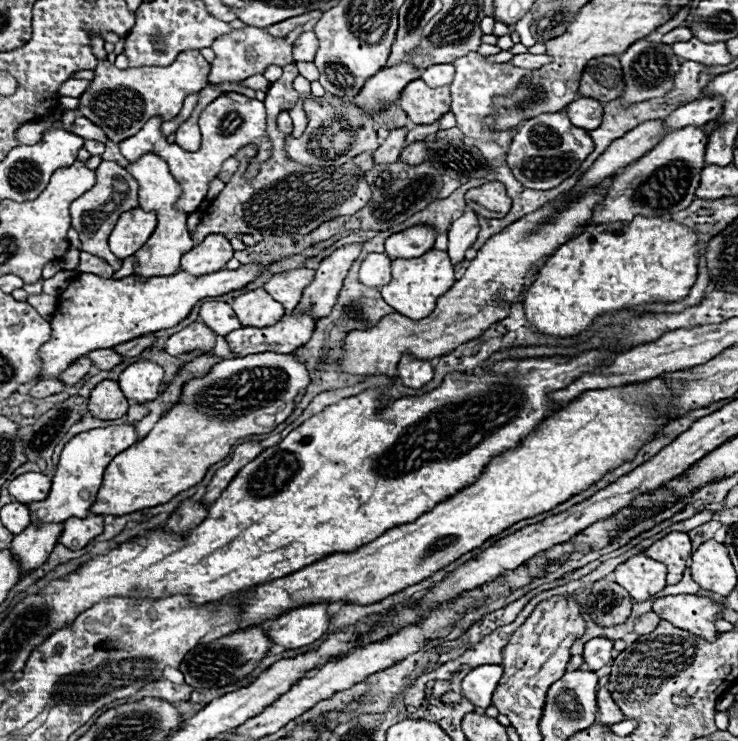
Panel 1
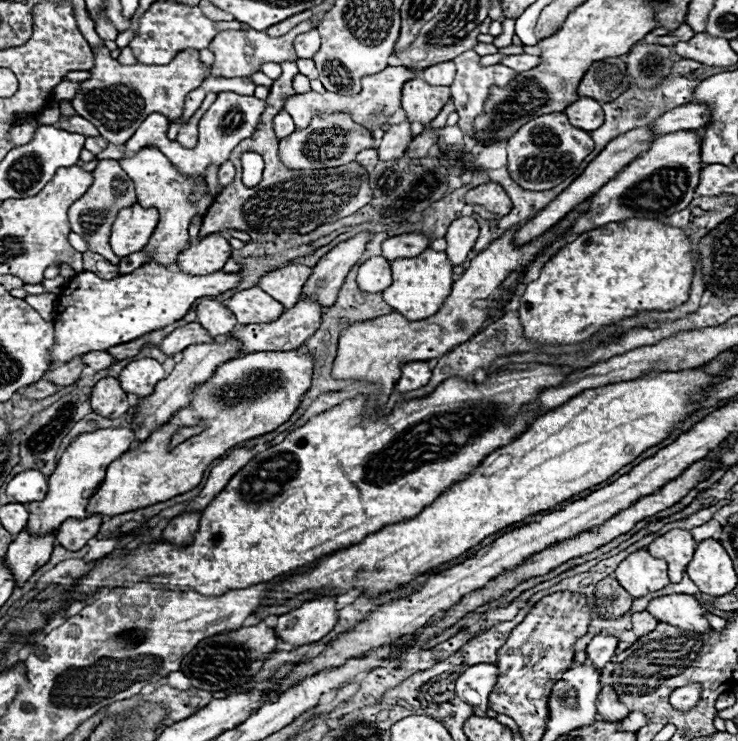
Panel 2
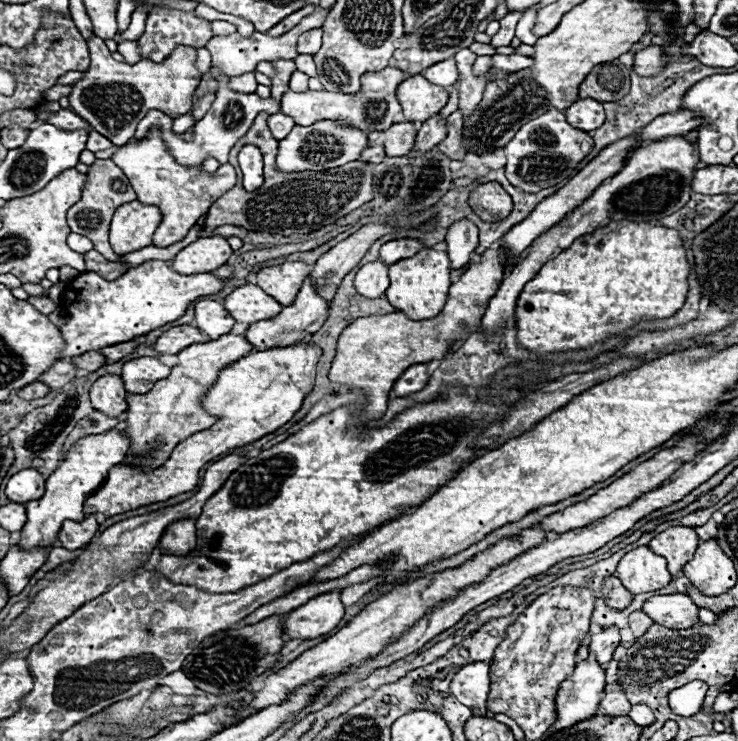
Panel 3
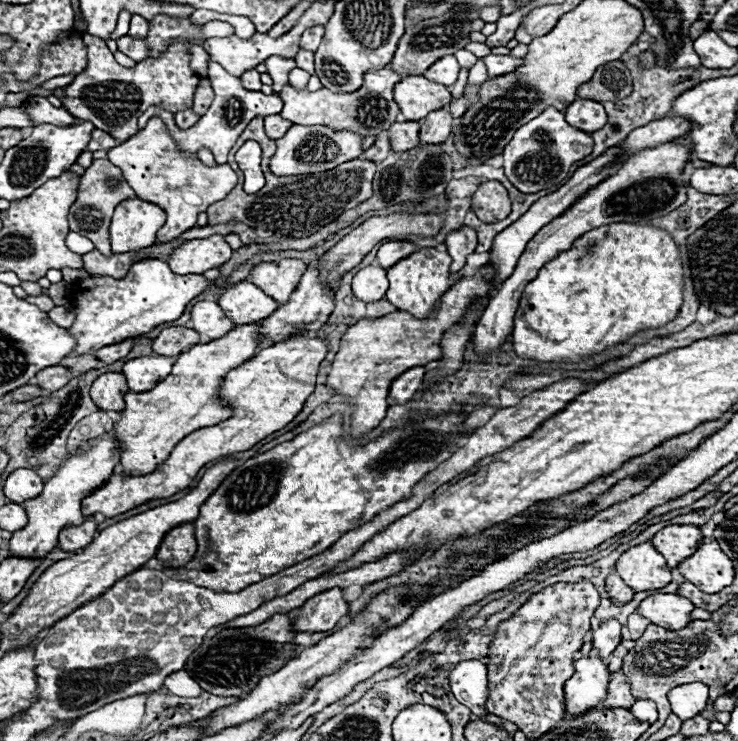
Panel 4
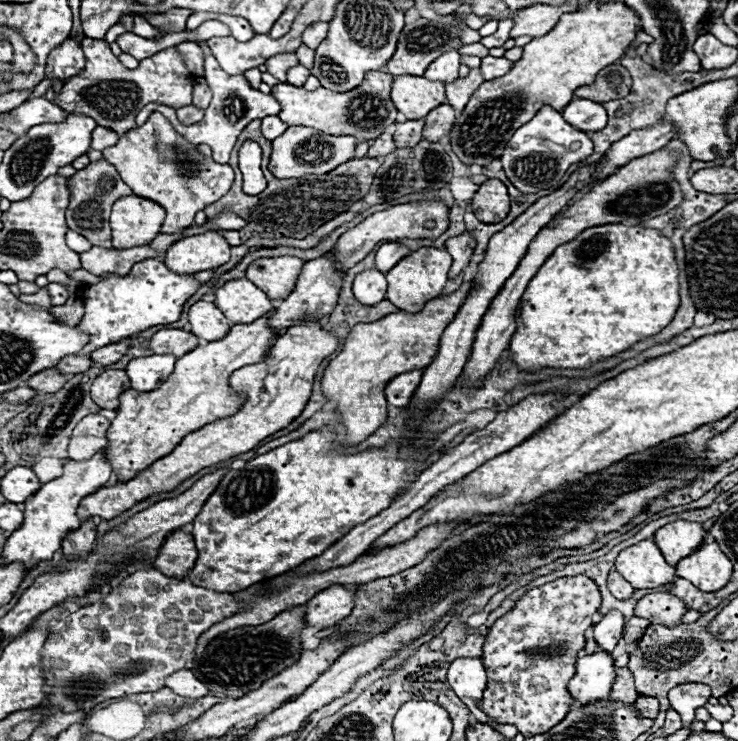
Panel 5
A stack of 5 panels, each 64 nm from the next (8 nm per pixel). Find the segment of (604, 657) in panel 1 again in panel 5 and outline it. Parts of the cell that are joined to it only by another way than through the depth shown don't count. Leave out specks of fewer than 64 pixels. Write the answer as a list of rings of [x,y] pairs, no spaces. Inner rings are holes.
[[[608,612],[596,626],[594,626],[594,640],[604,652],[612,652],[622,638],[624,620],[620,612]]]

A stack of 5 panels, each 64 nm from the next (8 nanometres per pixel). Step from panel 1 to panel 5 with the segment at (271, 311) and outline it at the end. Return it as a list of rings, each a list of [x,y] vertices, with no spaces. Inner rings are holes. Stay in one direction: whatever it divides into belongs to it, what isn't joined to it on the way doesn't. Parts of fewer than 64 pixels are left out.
[[[230,280],[216,292],[214,304],[232,324],[246,324],[268,314],[274,304],[250,280]]]

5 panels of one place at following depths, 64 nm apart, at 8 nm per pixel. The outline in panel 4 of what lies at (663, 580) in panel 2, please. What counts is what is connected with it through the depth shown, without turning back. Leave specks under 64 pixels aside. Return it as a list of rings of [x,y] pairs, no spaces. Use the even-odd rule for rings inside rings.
[[[650,542],[626,550],[616,562],[616,572],[630,584],[630,588],[634,588],[634,592],[658,590],[672,582],[672,572],[666,566],[666,560]]]

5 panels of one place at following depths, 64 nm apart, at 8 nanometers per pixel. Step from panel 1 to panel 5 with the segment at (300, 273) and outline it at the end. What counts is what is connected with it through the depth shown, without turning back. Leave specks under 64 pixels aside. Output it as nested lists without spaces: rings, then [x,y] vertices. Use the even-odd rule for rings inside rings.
[[[294,256],[260,258],[248,266],[246,278],[272,300],[284,300],[294,290],[294,280],[298,280],[302,264],[304,262]]]

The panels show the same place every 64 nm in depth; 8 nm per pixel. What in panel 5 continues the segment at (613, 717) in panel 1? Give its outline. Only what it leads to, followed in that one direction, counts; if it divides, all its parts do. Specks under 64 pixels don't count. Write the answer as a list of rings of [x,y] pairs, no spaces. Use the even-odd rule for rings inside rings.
[[[618,668],[616,680],[612,684],[608,700],[618,700],[618,702],[624,702],[624,704],[634,704],[636,698],[638,698],[638,692],[634,690],[634,676],[630,674],[628,668]]]

